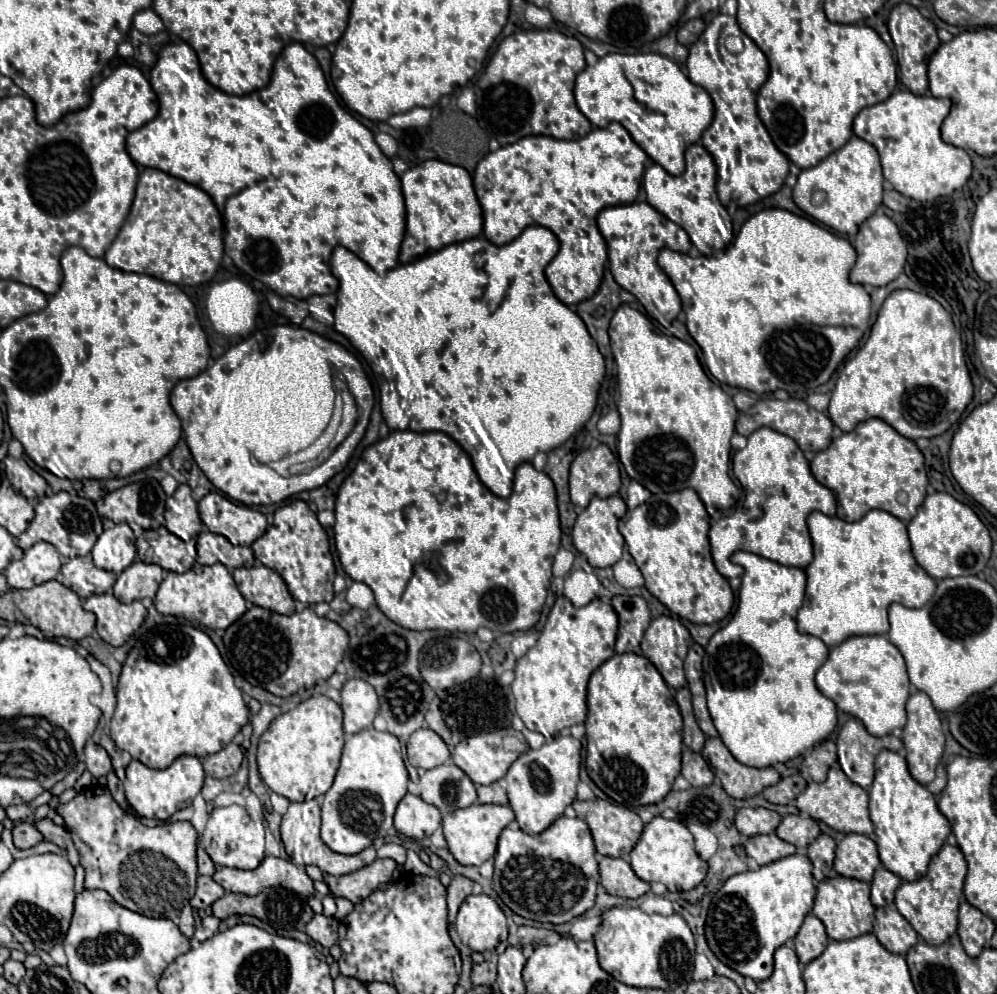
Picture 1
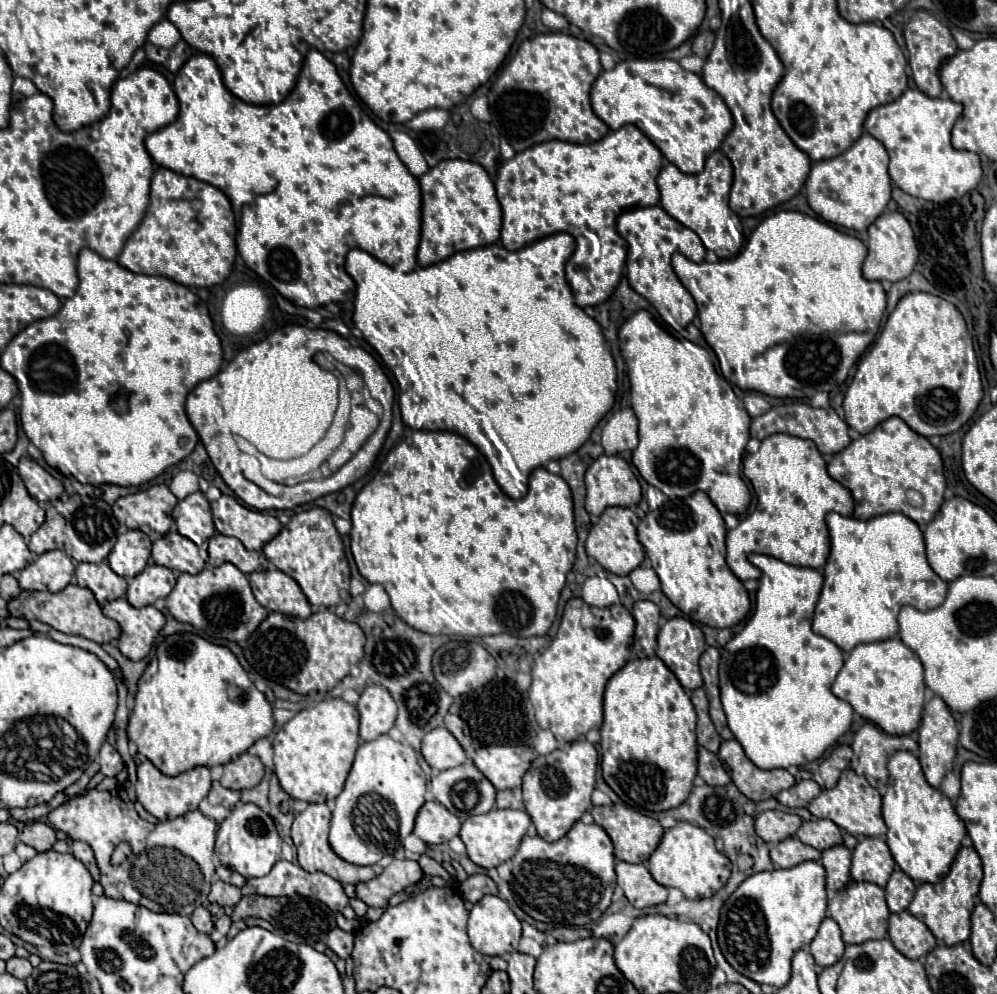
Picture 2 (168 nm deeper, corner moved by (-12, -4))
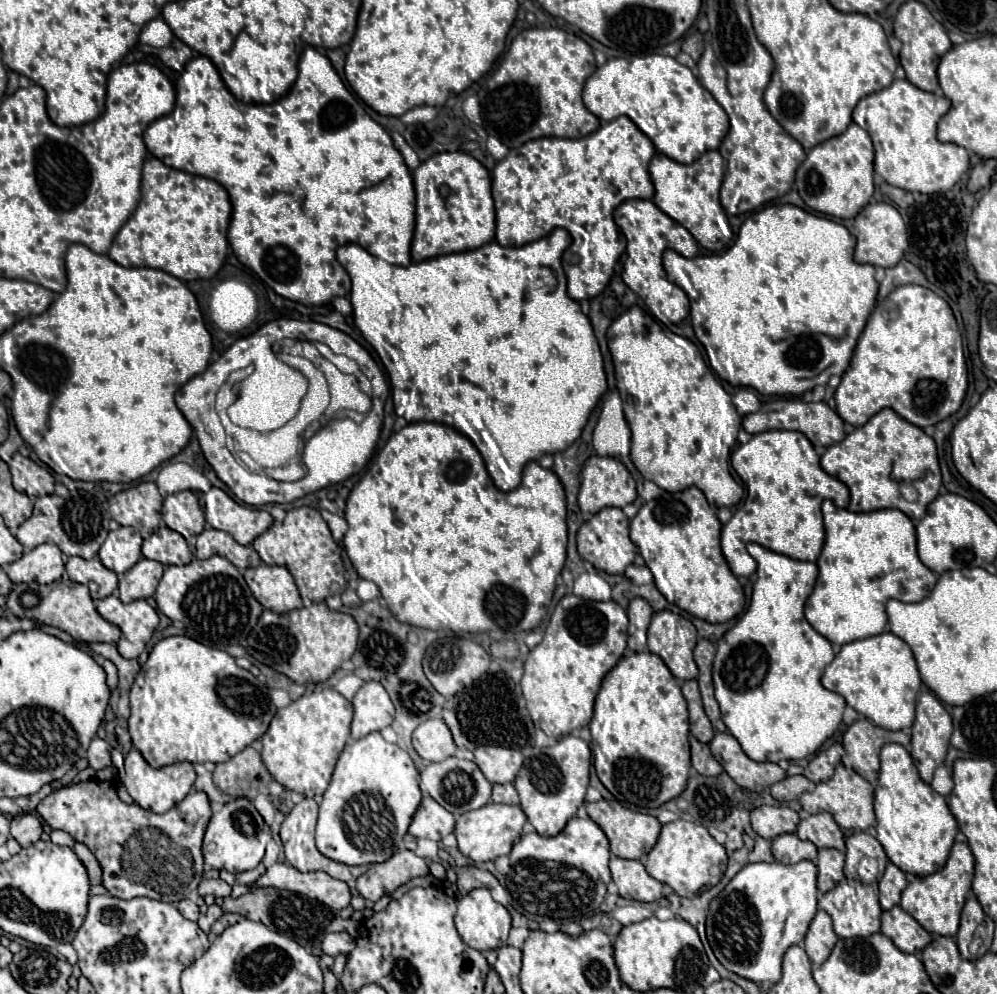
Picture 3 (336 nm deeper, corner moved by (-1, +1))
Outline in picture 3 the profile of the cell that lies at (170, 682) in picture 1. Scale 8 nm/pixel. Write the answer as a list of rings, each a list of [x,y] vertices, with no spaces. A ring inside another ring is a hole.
[[[167,637],[153,647],[147,663],[143,665],[143,673],[135,677],[129,699],[131,699],[129,733],[133,745],[155,769],[177,761],[223,763],[233,755],[237,755],[247,745],[251,745],[255,739],[259,739],[267,731],[277,711],[277,707],[271,705],[269,689],[265,683],[261,699],[261,681],[255,675],[251,675],[247,669],[241,669],[229,653],[205,647],[189,637]],[[225,675],[227,675],[227,697],[219,697],[221,695],[219,687]]]

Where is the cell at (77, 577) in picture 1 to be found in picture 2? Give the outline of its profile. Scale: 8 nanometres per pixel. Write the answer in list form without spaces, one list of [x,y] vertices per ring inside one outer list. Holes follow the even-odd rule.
[[[102,560],[100,564],[80,564],[76,568],[76,580],[82,588],[92,590],[100,606],[126,594],[126,580],[112,572],[106,560]]]

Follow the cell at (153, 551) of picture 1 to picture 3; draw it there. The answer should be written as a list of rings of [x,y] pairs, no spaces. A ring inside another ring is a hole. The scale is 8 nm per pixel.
[[[163,523],[143,541],[143,555],[163,565],[187,565],[193,559],[187,541]]]

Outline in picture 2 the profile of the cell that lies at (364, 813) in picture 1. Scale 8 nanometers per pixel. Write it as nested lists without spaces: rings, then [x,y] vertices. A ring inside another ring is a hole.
[[[394,728],[376,740],[360,742],[352,770],[332,812],[330,846],[342,860],[356,866],[376,864],[382,856],[400,850],[402,840],[414,828],[416,812],[424,804],[424,772],[414,748],[403,744],[399,730],[396,728],[394,736],[390,734]]]

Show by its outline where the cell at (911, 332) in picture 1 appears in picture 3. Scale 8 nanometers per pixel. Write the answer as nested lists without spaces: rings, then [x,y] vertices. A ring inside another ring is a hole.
[[[903,285],[893,289],[885,297],[885,301],[881,301],[871,313],[859,337],[853,361],[843,373],[841,383],[835,391],[835,403],[839,417],[855,427],[865,425],[875,413],[885,407],[897,411],[903,419],[917,427],[929,427],[953,415],[961,407],[966,391],[967,367],[963,341],[949,303],[927,287]]]

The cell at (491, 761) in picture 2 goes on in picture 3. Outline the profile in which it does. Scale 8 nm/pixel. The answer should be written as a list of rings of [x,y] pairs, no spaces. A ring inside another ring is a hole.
[[[483,745],[473,751],[475,763],[479,769],[485,773],[485,777],[491,783],[511,783],[515,781],[521,765],[523,765],[523,755],[515,749],[507,747],[493,747],[493,745]]]

